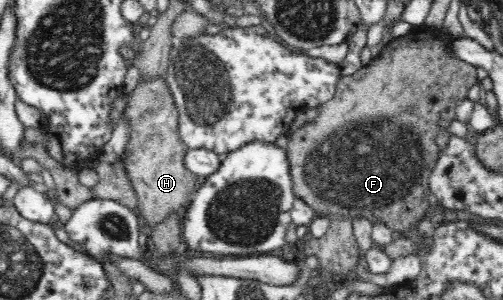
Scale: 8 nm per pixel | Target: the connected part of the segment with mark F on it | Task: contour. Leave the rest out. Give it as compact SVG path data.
M420 25L421 30L415 27L405 37L394 39L384 46L379 56L375 57L367 66L350 76L341 76L336 86L334 97L321 105L318 110L318 117L310 123L303 125L300 129L291 131L288 134L288 147L286 150L286 160L290 170L290 179L292 180L292 191L295 198L302 198L304 203L308 204L317 215L326 217L344 219L354 219L356 217L366 217L371 223L381 221L386 223L392 232L403 232L409 228L414 228L417 222L431 208L428 202L427 180L430 173L430 165L434 165L435 160L440 155L440 149L434 143L434 137L438 131L448 131L448 126L456 118L455 107L460 100L467 99L468 90L476 84L480 84L480 79L476 73L476 66L470 65L461 59L458 59L448 51L447 40L441 32L429 29L425 25Z

